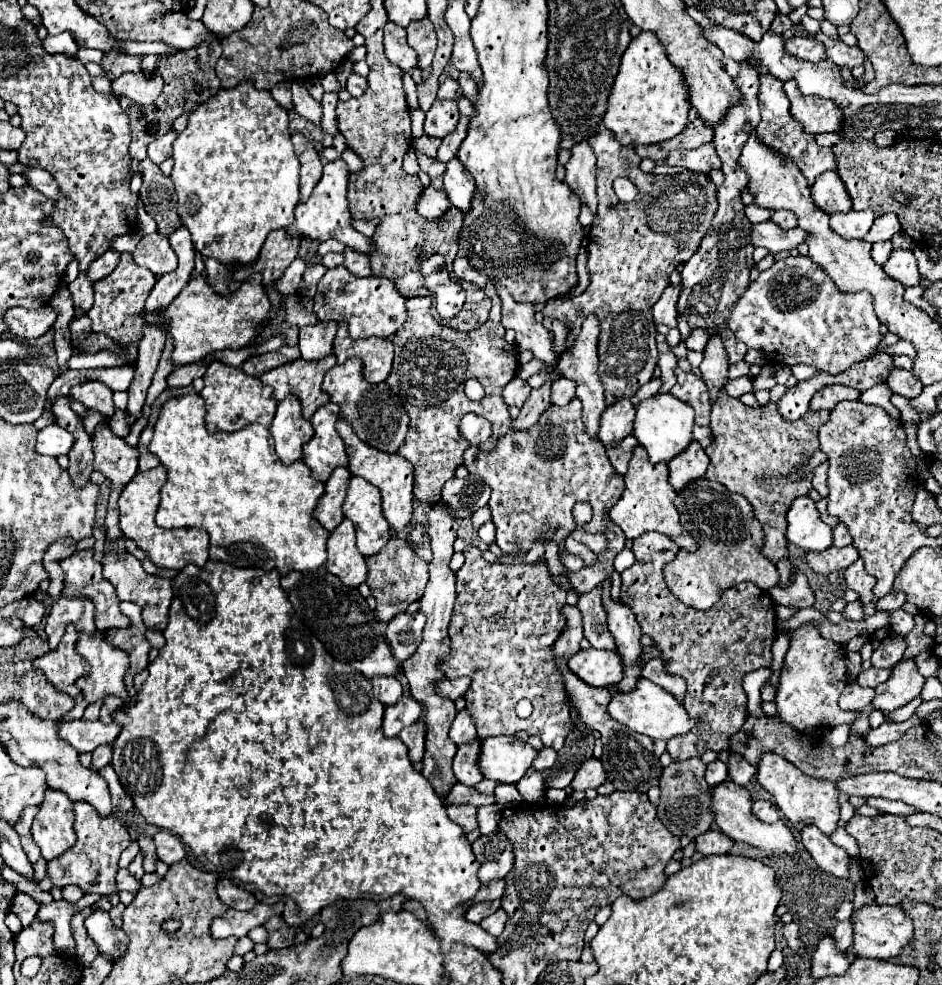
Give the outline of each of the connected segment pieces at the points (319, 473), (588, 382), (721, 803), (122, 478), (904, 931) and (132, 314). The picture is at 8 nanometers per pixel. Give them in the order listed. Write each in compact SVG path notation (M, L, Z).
M326 403L320 407L312 421L314 437L304 445L304 461L312 469L312 477L318 481L326 481L336 467L348 467L348 457L344 451L344 443L334 429L334 417L338 421L338 405L334 415L334 403Z
M588 315L584 319L584 323L582 323L580 335L572 343L572 347L560 355L560 361L558 361L558 371L562 371L566 379L572 379L572 381L578 383L576 397L582 401L582 407L584 407L582 419L584 419L584 425L586 425L586 433L592 439L598 439L598 419L600 419L602 411L606 409L604 387L602 387L600 377L598 377L598 335L600 335L598 317L596 315Z
M726 779L726 783L720 783L718 787L712 787L710 811L712 811L714 821L722 833L732 837L734 841L744 841L744 843L754 845L764 851L782 851L782 853L794 855L798 851L798 845L796 845L790 829L786 827L786 823L784 821L778 821L774 825L762 823L760 819L756 819L750 813L750 805L752 805L752 801L750 801L750 793L746 791L746 787L740 787L736 783L732 783L730 779Z
M102 423L94 433L94 455L94 471L100 471L112 483L106 515L106 537L108 541L116 541L122 535L118 527L118 497L130 479L138 473L138 451L128 447L124 439L116 437L108 425Z
M868 903L864 907L860 907L858 911L852 913L852 925L854 925L854 953L858 957L870 957L870 959L894 959L898 957L900 949L910 941L914 927L912 927L912 919L902 911L902 907L898 905L878 905Z
M122 253L118 267L108 277L94 283L94 305L88 311L88 317L92 319L92 331L106 333L122 347L136 345L142 337L144 327L144 319L140 313L144 311L144 301L148 299L154 283L156 277L146 267L136 265L130 253Z

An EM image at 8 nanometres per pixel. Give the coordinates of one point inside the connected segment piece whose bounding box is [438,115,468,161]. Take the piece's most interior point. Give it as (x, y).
(450, 143)

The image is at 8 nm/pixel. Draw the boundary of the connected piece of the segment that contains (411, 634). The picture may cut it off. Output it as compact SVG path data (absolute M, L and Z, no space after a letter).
M404 611L394 615L394 619L388 623L386 637L398 661L404 661L406 657L414 655L414 651L418 649L418 643L422 641L424 621L426 617L422 615L422 611L416 611L416 613Z

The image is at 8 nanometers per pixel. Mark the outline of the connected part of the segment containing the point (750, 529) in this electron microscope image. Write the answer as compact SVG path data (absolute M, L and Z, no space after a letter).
M698 479L678 491L676 507L682 527L698 541L698 551L680 551L676 559L664 567L666 585L682 603L708 611L720 599L722 591L738 585L740 581L752 581L762 591L780 583L776 565L760 553L764 547L764 531L752 515L752 505L746 497L728 491L720 483Z

